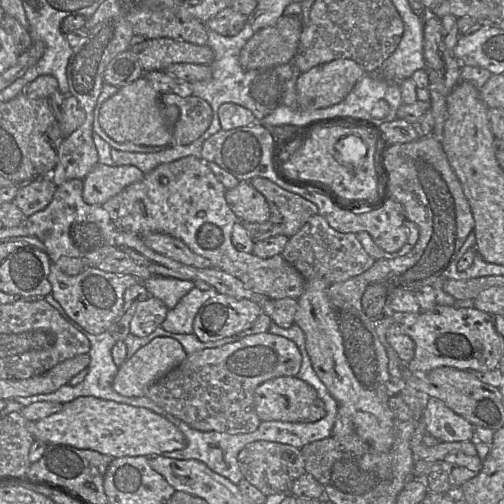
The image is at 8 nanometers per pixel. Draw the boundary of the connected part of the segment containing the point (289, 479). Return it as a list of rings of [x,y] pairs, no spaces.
[[[255,441],[241,449],[237,456],[243,477],[266,496],[289,492],[293,482],[305,472],[304,459],[299,448],[270,441]]]

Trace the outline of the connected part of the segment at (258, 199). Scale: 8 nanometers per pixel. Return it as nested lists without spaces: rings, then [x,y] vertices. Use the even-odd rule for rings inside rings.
[[[248,181],[226,190],[225,199],[240,222],[264,223],[270,216],[265,197]]]

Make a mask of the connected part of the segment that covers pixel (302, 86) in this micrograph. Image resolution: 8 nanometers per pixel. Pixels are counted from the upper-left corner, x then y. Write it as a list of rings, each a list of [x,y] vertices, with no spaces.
[[[349,59],[313,67],[297,80],[297,107],[313,111],[338,104],[365,74],[360,65]]]

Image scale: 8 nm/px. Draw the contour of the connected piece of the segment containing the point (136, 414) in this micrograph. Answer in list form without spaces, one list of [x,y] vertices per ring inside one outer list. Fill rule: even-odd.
[[[81,396],[63,404],[59,412],[31,422],[29,431],[34,439],[47,444],[65,444],[79,449],[90,449],[114,458],[153,457],[187,446],[184,434],[165,417],[143,407],[94,396]]]

